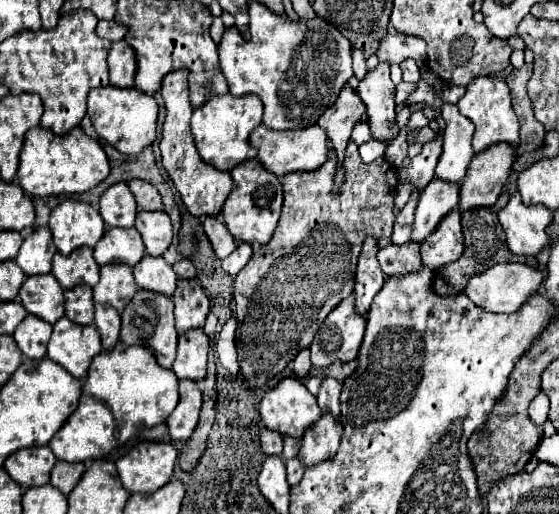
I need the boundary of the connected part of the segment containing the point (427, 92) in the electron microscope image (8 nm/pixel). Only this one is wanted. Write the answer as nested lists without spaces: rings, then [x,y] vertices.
[[[420,79],[417,83],[417,89],[408,96],[404,105],[413,105],[422,102],[427,106],[431,106],[438,114],[440,114],[443,99],[433,91],[424,79]]]

